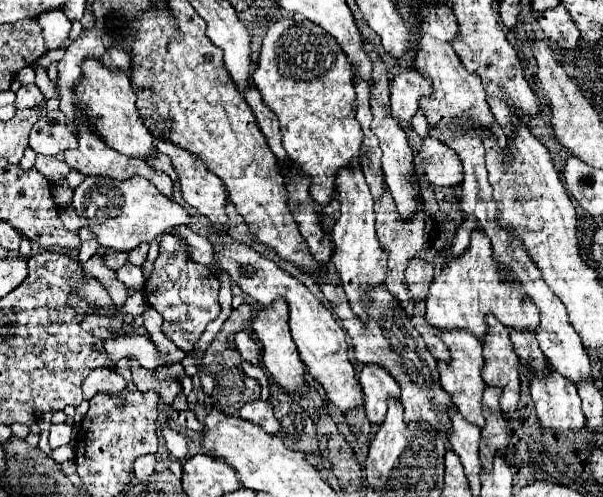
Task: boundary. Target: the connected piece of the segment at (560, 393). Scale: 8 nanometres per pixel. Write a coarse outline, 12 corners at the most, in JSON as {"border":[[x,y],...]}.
{"border":[[530,375],[540,427],[586,425],[578,391],[562,375]]}

